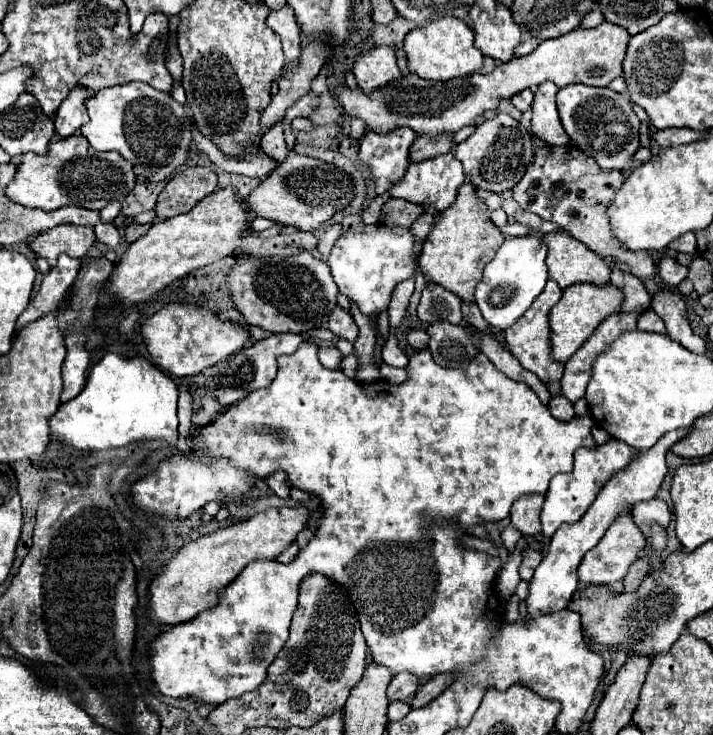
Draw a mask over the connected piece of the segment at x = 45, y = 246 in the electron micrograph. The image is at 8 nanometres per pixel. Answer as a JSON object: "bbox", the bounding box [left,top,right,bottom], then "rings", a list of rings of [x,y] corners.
{"bbox":[30,224,96,264],"rings":[[[62,224],[48,232],[38,234],[30,248],[34,250],[34,254],[44,256],[50,264],[54,264],[60,254],[68,254],[72,258],[84,258],[94,242],[96,238],[92,226]]]}

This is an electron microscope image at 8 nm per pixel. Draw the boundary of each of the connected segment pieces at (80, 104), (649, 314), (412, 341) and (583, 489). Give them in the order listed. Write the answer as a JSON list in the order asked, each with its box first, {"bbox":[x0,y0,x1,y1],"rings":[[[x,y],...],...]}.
[{"bbox":[54,88,90,138],"rings":[[[74,88],[74,90],[68,94],[66,102],[58,108],[54,126],[56,126],[56,134],[58,134],[60,138],[72,136],[82,124],[86,124],[88,116],[86,116],[84,100],[86,100],[88,96],[90,96],[90,94],[84,92],[82,88]]]},{"bbox":[638,310,666,332],"rings":[[[646,310],[646,312],[640,316],[638,328],[640,328],[640,330],[648,330],[648,332],[666,332],[662,318],[660,318],[654,310]]]},{"bbox":[406,330,430,350],"rings":[[[412,330],[406,336],[408,346],[412,346],[414,350],[424,350],[428,346],[428,340],[430,340],[430,336],[426,336],[426,330]]]},{"bbox":[540,438,638,540],"rings":[[[610,438],[606,444],[600,444],[596,448],[578,448],[574,454],[574,470],[570,474],[556,474],[550,480],[546,500],[542,506],[542,514],[540,514],[542,538],[550,540],[562,524],[572,524],[572,522],[580,520],[580,516],[590,508],[590,504],[594,502],[596,494],[606,484],[606,480],[612,474],[616,474],[618,470],[626,468],[626,464],[630,464],[630,456],[634,456],[634,452],[638,452],[638,450],[630,448],[628,444],[622,444],[622,440],[614,440],[614,438]]]}]

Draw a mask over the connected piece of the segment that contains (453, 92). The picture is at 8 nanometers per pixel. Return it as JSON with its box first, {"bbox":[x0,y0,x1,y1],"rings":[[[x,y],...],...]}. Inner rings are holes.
{"bbox":[338,22,630,138],"rings":[[[604,22],[596,28],[576,28],[560,38],[544,40],[538,48],[522,58],[514,58],[500,64],[490,74],[474,74],[470,78],[454,78],[448,82],[422,80],[414,74],[406,74],[388,86],[374,90],[366,96],[360,88],[350,90],[348,86],[338,86],[338,98],[348,116],[362,118],[372,132],[386,134],[394,128],[408,126],[416,134],[428,134],[436,138],[442,132],[458,132],[466,124],[474,124],[478,116],[486,110],[498,106],[500,98],[512,98],[516,92],[552,80],[558,88],[568,84],[588,84],[588,86],[608,86],[614,78],[622,76],[622,60],[626,56],[630,34],[622,26]]]}

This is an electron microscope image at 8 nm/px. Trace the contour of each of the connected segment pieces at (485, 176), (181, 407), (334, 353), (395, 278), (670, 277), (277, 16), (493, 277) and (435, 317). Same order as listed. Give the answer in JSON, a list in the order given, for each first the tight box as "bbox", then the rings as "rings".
[{"bbox":[454,114,534,194],"rings":[[[498,114],[492,120],[476,126],[474,134],[460,142],[454,156],[464,164],[464,174],[476,188],[484,188],[496,194],[512,190],[524,176],[528,164],[534,160],[532,134],[508,114]]]},{"bbox":[178,386,192,438],"rings":[[[180,386],[180,400],[178,400],[178,418],[180,418],[180,438],[190,438],[190,418],[192,418],[192,396],[188,386]]]},{"bbox":[318,346,342,368],"rings":[[[322,346],[318,350],[318,360],[326,368],[338,368],[340,366],[340,360],[342,360],[342,352],[336,346]]]},{"bbox":[328,224,414,314],"rings":[[[384,224],[366,226],[362,234],[348,232],[336,240],[328,266],[342,294],[354,300],[364,314],[380,314],[386,310],[396,284],[414,274],[414,236],[408,228],[388,228]]]},{"bbox":[658,256,688,288],"rings":[[[664,256],[660,260],[660,264],[658,264],[658,274],[660,274],[660,278],[662,278],[664,284],[676,288],[688,276],[688,268],[682,266],[682,264],[678,264],[676,258]]]},{"bbox":[266,6,302,66],"rings":[[[284,6],[282,10],[272,10],[266,24],[280,36],[282,50],[286,58],[286,66],[296,66],[300,62],[300,44],[302,44],[302,32],[298,28],[294,12]]]},{"bbox":[476,236,548,330],"rings":[[[518,236],[504,240],[490,262],[490,272],[484,272],[476,286],[476,304],[490,326],[500,330],[512,326],[544,290],[548,280],[548,270],[544,264],[546,252],[548,248],[540,236]]]},{"bbox":[418,282,462,324],"rings":[[[428,282],[426,288],[422,290],[422,298],[418,304],[418,318],[426,324],[446,320],[450,324],[460,324],[462,322],[462,312],[460,312],[460,298],[442,288],[440,284]]]}]

